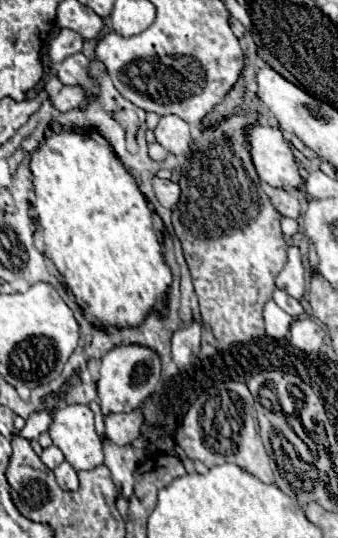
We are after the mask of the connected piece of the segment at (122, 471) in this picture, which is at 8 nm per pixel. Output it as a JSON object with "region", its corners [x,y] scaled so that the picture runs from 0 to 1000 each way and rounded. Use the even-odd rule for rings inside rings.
{"region":[[[314,814],[308,818],[308,848],[314,848],[308,862],[320,866],[320,874],[331,881],[349,922],[379,929],[396,914],[396,885],[391,881],[396,881],[408,859],[432,851],[432,836],[391,833],[391,829],[349,829]]]}

